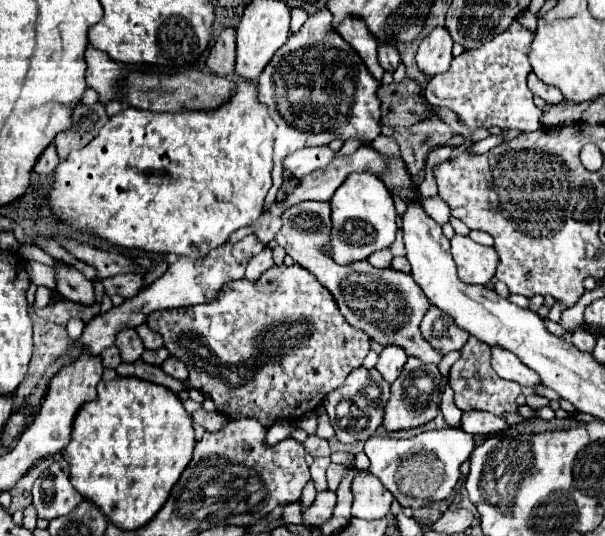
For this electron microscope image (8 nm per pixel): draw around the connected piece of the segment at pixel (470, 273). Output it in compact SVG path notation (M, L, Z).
M469 236L451 238L451 254L459 268L459 278L467 284L487 284L497 268L497 252L491 246L473 242Z

